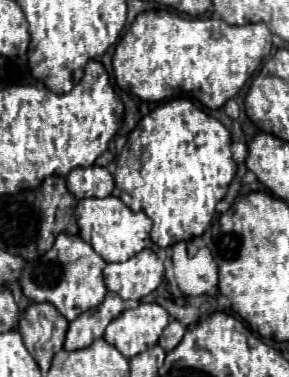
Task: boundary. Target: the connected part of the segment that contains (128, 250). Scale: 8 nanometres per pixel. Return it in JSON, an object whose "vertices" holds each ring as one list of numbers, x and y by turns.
{"vertices":[[108,195,104,199,82,199,76,209,74,209,78,227,80,227,80,237,94,247,98,255,104,257,104,261,114,263,114,261,126,261,134,255,138,255,142,249,150,245,150,229,152,223,142,211,132,211,130,207,124,205,122,199]]}

